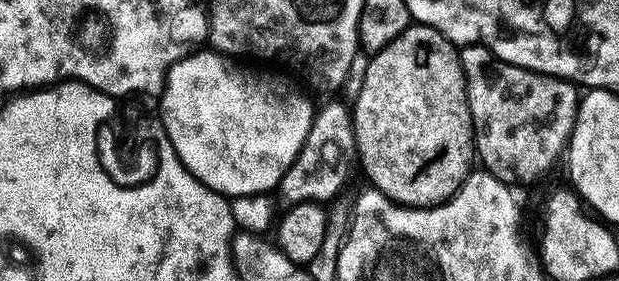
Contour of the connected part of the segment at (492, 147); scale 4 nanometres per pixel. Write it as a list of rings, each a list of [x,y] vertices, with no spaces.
[[[466,44],[460,53],[480,167],[510,186],[539,179],[566,151],[577,117],[578,85],[503,62],[482,44]]]

